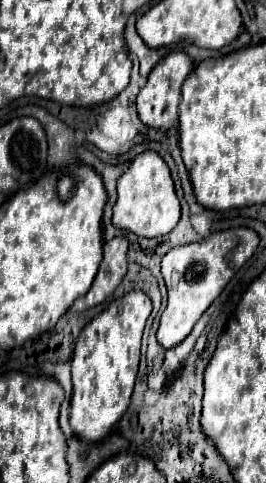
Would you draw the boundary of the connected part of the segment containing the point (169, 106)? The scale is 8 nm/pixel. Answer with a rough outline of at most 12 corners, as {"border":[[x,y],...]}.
{"border":[[170,52],[136,96],[146,126],[178,124],[180,86],[194,68]]}

